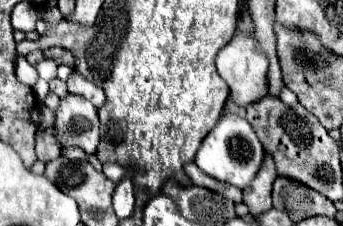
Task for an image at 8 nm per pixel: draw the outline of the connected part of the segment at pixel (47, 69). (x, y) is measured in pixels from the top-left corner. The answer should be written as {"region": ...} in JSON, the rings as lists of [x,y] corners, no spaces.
{"region":[[[43,60],[35,68],[39,72],[39,78],[43,78],[47,82],[53,80],[53,78],[57,78],[57,62],[55,60]]]}

